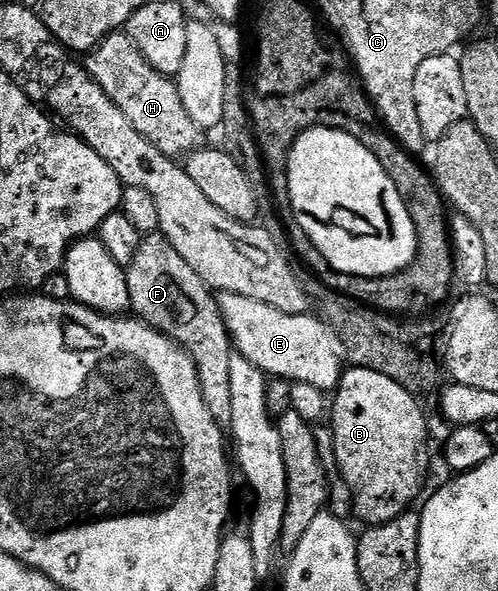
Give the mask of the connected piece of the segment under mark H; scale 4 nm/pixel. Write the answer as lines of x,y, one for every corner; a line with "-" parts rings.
114,33
102,40
97,47
84,56
83,70
92,77
107,95
135,125
135,133
143,133
159,153
168,159
180,160
193,151
203,147
207,139
206,132
191,121
187,109
183,109
183,101
179,98
179,89
170,76
159,73
139,53
139,49
129,40
128,34

